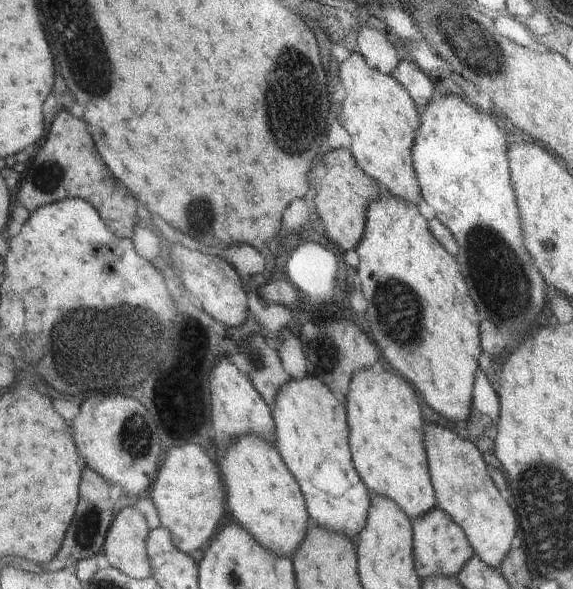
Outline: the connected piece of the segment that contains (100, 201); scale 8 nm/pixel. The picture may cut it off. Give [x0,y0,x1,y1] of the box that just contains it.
[18,111,139,237]

